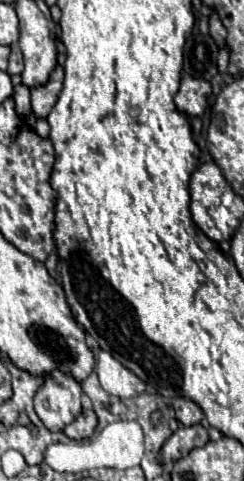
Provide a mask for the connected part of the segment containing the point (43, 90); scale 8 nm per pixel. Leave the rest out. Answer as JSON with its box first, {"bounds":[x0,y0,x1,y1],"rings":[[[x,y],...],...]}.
{"bounds":[30,65,64,117],"rings":[[[56,65],[56,69],[52,71],[52,75],[48,77],[46,83],[30,87],[32,111],[36,117],[48,117],[50,109],[54,107],[54,101],[58,99],[60,89],[62,89],[62,81],[64,81],[64,71],[60,65]]]}

